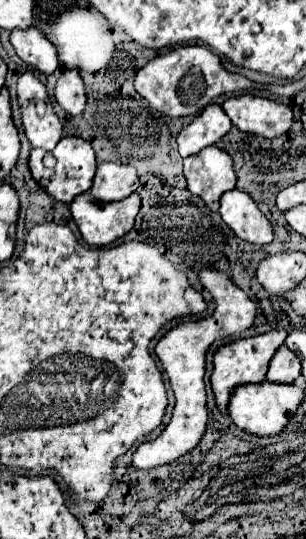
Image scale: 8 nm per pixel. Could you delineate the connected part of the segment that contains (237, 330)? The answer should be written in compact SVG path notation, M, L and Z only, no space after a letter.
M203 270L199 278L215 300L215 312L207 320L181 322L179 326L169 330L167 336L163 336L155 346L155 354L159 356L175 394L175 408L171 422L159 434L159 438L155 438L153 442L145 442L137 448L133 456L133 466L141 470L151 470L157 466L171 464L179 460L183 454L191 452L201 442L209 420L207 400L205 400L205 380L203 380L207 350L215 340L223 340L227 336L239 336L243 330L255 324L257 304L239 286L235 286L235 282L229 276L215 270Z

